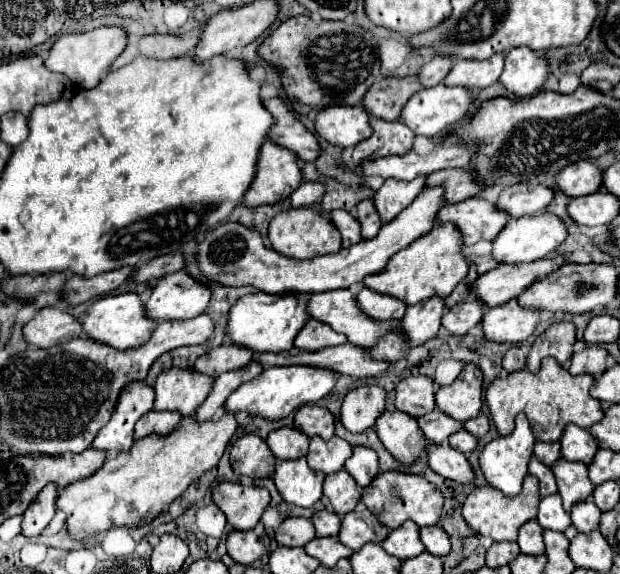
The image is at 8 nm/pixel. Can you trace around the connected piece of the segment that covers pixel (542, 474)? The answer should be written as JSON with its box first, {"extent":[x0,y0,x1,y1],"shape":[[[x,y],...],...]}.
{"extent":[529,457,557,497],"shape":[[[537,457],[531,459],[529,463],[529,473],[535,475],[539,479],[539,487],[541,487],[541,497],[547,497],[547,495],[553,495],[557,493],[557,481],[555,481],[555,475],[551,471],[551,467],[543,465]]]}

